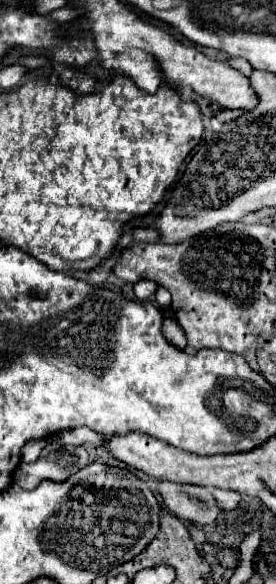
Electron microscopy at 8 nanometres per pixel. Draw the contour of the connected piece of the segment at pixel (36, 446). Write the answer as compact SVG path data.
M45 439L31 440L31 442L27 442L23 446L23 450L21 450L21 458L23 458L23 462L35 462L40 457L41 451L46 444L47 442Z

